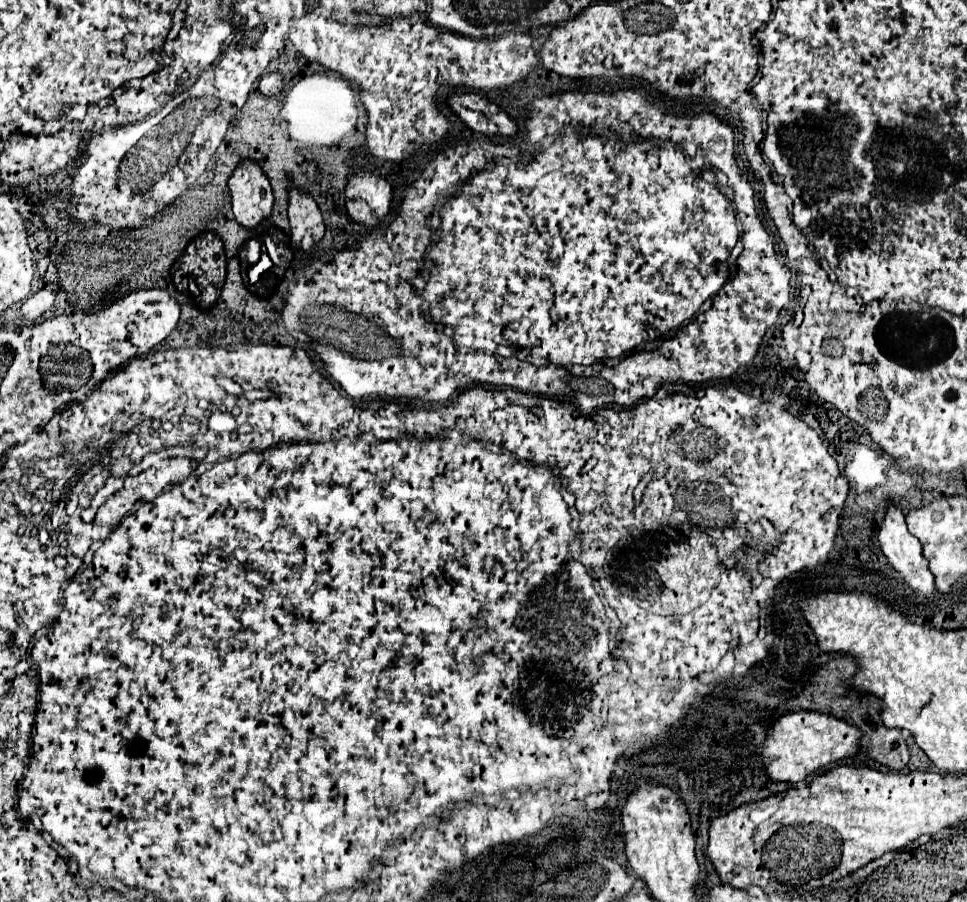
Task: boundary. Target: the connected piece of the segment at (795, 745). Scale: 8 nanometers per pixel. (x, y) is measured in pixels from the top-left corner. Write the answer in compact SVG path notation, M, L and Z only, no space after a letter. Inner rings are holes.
M790 712L786 716L780 716L772 728L768 730L766 744L760 748L760 758L766 766L766 772L770 780L774 782L802 782L810 774L828 768L830 764L836 764L842 758L852 758L860 752L860 740L864 732L848 724L842 718L836 718L832 714L822 712Z

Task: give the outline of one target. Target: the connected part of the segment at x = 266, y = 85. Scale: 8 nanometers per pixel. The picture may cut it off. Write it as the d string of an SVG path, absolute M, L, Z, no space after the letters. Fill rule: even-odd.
M276 72L264 76L264 78L260 80L258 90L260 90L264 96L274 96L274 94L278 94L278 92L282 90L282 76L276 74Z

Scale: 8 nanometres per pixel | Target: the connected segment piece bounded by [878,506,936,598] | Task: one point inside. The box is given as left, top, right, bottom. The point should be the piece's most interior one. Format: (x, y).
(904, 553)

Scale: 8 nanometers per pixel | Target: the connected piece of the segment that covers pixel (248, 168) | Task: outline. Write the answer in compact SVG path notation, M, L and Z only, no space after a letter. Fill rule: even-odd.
M242 162L230 176L228 186L232 196L232 212L242 228L254 230L270 218L274 208L274 194L258 164ZM262 190L266 190L266 196L262 196Z

